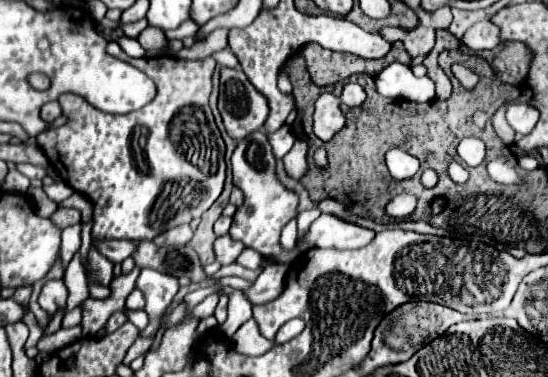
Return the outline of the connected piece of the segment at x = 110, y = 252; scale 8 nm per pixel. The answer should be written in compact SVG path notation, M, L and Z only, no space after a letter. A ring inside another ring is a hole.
M106 239L106 241L96 241L94 243L98 247L98 253L104 255L108 261L112 261L114 265L116 263L122 263L126 257L132 255L134 247L136 247L136 241L118 241L118 239Z

